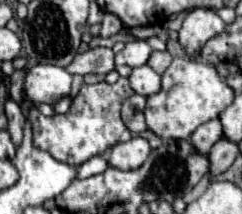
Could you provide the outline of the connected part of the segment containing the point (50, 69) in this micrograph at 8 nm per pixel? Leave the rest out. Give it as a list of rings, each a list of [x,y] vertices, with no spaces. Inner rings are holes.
[[[36,64],[28,70],[24,80],[24,94],[32,104],[56,104],[70,94],[72,74],[50,64]]]

